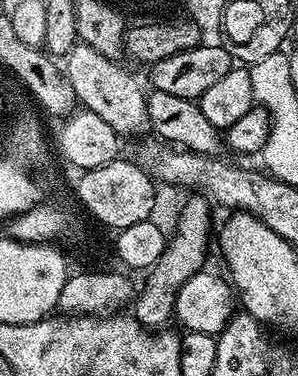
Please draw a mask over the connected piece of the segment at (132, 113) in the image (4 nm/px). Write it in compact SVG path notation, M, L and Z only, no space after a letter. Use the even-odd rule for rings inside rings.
M77 43L69 51L62 69L73 87L76 100L87 112L98 115L105 123L110 123L114 131L121 135L140 133L148 129L148 98L146 89L128 69L120 66L119 60L94 51L94 47Z

